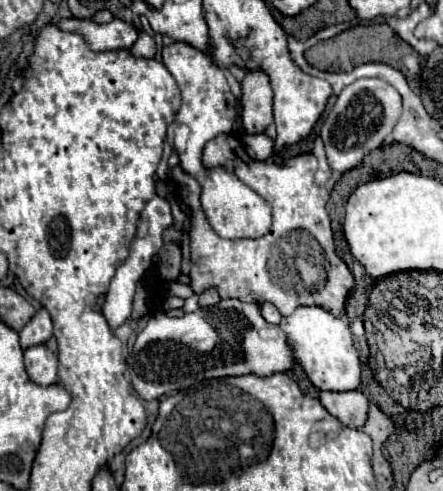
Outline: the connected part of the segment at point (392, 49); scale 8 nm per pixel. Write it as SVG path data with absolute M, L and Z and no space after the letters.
M356 25L328 41L320 41L316 47L308 49L306 51L306 61L310 65L314 65L316 69L320 71L326 71L326 65L334 67L336 71L350 71L354 69L356 65L362 65L362 63L372 63L372 61L378 61L378 63L390 63L392 67L398 67L402 69L402 55L406 53L414 53L412 47L408 43L404 43L388 25L368 25L368 27L362 27L362 25Z

